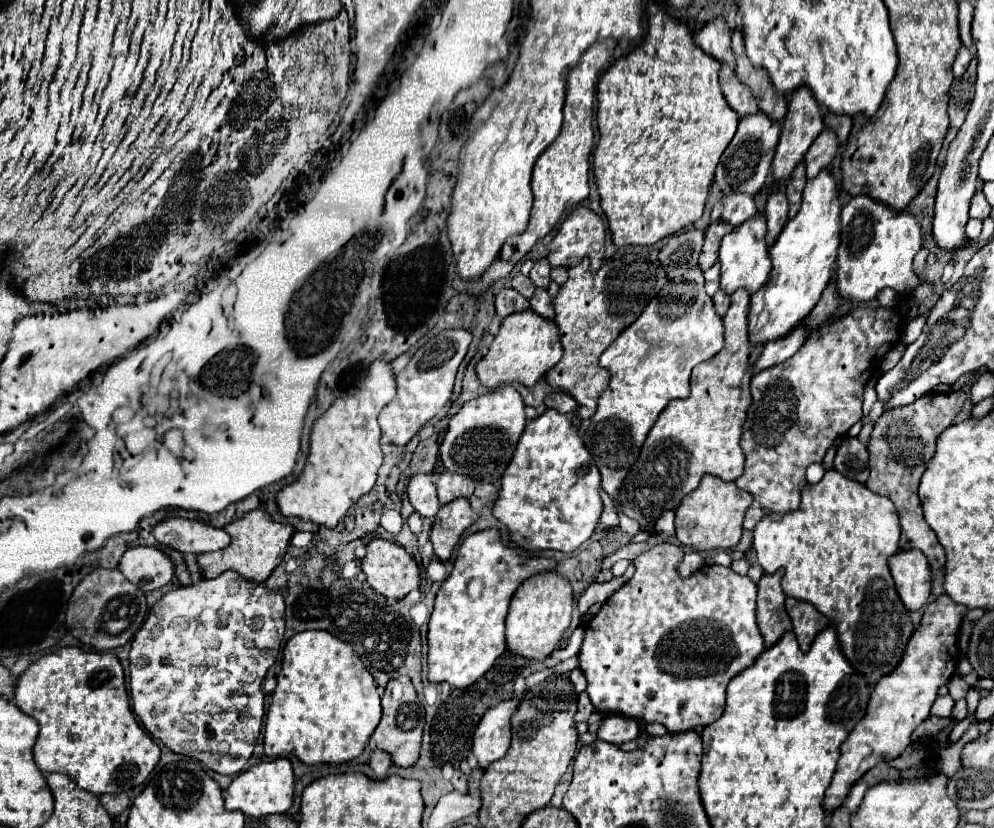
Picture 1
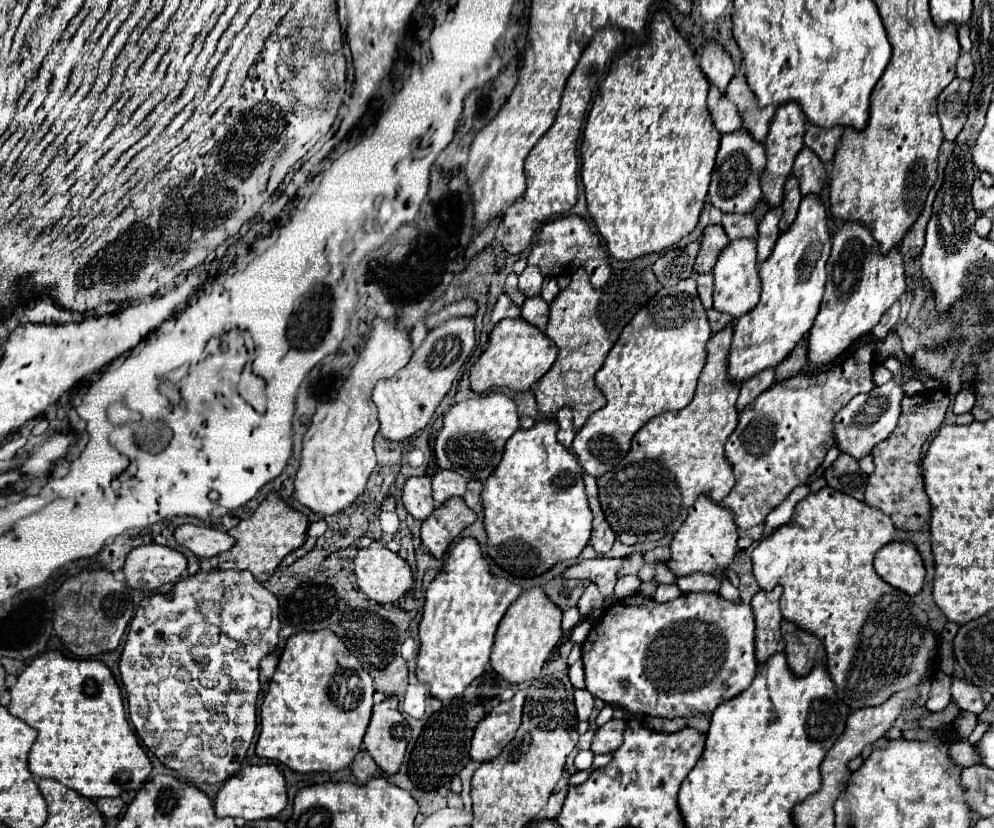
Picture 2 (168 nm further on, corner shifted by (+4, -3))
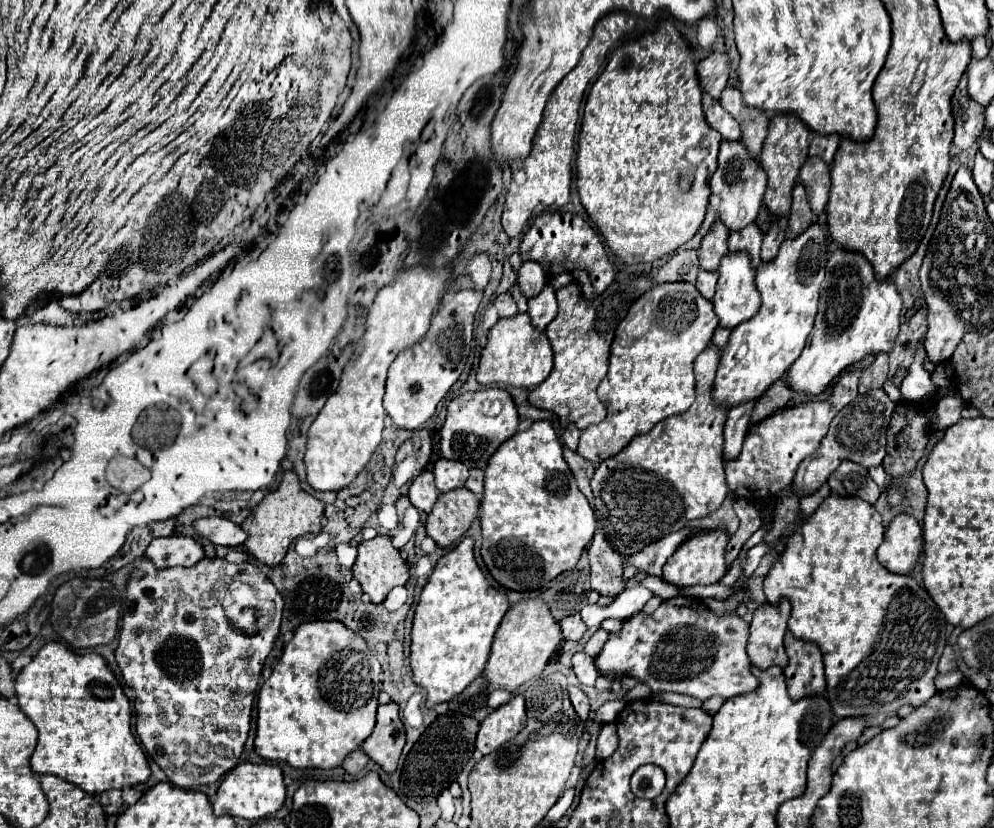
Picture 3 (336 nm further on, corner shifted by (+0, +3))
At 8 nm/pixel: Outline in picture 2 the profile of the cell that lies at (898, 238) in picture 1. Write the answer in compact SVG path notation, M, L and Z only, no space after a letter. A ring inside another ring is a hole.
M846 222L832 238L832 252L826 264L828 282L820 312L808 332L808 362L824 366L844 354L856 340L868 336L886 310L904 294L906 276L902 254L894 248L886 256L880 254L870 230L862 224Z

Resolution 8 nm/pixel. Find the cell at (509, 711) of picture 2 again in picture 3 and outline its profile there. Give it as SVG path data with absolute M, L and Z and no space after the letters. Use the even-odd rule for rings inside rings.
M516 694L510 702L502 704L494 712L490 712L482 724L476 738L476 748L482 754L490 754L498 750L508 740L516 738L516 734L526 726L526 706L524 696Z

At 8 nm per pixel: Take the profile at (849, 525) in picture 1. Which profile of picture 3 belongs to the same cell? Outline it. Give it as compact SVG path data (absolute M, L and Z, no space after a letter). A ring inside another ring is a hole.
M830 494L814 514L784 538L784 550L764 576L766 600L776 604L786 596L792 604L788 630L796 638L820 646L824 654L826 694L834 714L842 718L890 714L904 704L922 706L936 692L934 678L946 646L946 618L912 576L892 574L876 560L876 548L882 544L882 538L884 524L874 506L860 498Z

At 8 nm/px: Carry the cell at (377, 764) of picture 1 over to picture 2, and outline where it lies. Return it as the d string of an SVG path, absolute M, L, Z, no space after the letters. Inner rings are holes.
M360 750L360 752L358 752L358 756L354 758L354 762L352 762L350 768L352 768L352 774L356 776L358 782L366 782L366 780L374 778L374 774L376 774L376 770L378 770L378 766L374 764L372 756L370 756L366 750Z

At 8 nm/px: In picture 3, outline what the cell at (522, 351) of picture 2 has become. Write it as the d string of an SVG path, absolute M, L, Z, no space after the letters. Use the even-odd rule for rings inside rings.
M528 314L500 318L488 334L488 344L482 350L478 366L478 382L482 386L522 386L534 390L552 372L554 352L542 330L536 330Z

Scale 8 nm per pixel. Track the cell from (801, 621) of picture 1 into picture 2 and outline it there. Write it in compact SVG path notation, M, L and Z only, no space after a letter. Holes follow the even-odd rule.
M782 620L782 638L786 642L786 660L794 676L806 676L814 666L824 664L824 646L822 642L800 630L788 620Z

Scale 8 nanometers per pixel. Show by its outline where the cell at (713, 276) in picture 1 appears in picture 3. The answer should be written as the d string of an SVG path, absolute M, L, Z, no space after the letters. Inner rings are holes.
M700 270L698 272L698 280L696 280L696 288L702 292L702 296L706 300L712 300L714 292L716 292L716 282L718 282L718 272Z

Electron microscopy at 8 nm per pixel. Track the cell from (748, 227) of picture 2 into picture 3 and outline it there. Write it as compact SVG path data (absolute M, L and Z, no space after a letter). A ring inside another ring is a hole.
M750 224L742 230L732 230L730 232L730 252L738 252L738 250L746 250L752 256L752 264L758 266L760 264L760 244L762 244L762 232L758 230L756 224Z

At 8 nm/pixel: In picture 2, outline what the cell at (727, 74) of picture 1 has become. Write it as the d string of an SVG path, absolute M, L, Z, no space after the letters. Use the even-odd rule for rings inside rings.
M710 86L708 90L708 112L712 116L714 128L720 134L730 134L742 128L742 120L736 106L730 100L726 100L726 96L714 86Z

